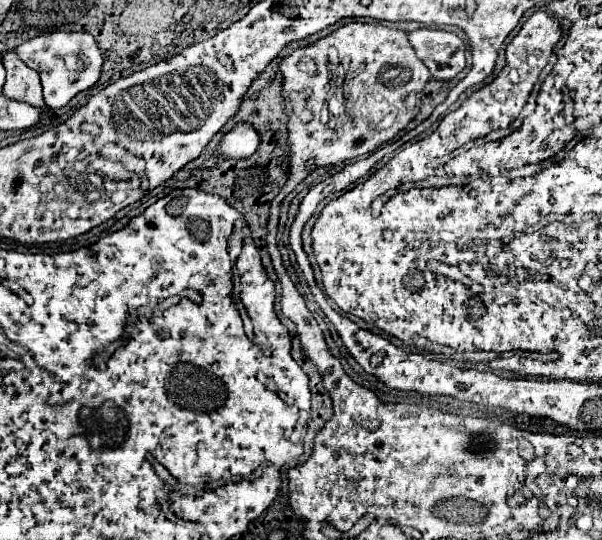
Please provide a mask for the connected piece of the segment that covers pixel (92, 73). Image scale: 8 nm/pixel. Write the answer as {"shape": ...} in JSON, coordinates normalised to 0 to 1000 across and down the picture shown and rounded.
{"shape":[[[86,57],[70,61],[27,87],[30,106],[56,131],[63,131],[73,169],[73,191],[80,202],[96,202],[116,191],[116,183],[159,157],[169,135],[173,106],[159,72],[143,57]]]}

